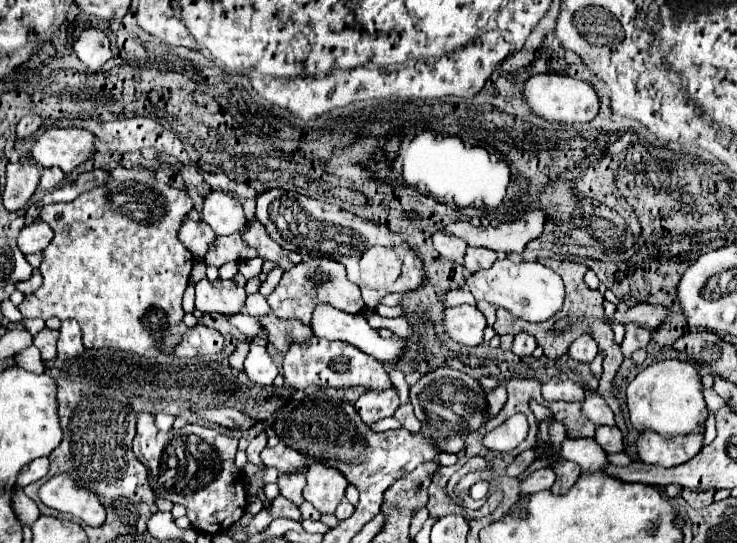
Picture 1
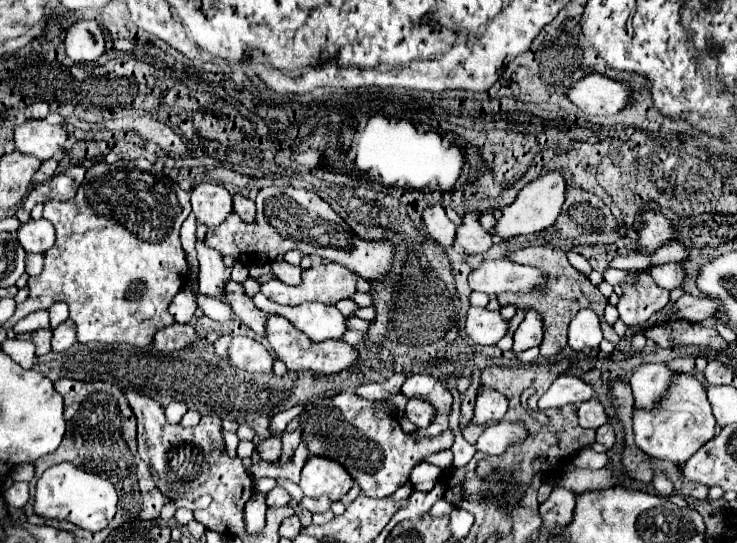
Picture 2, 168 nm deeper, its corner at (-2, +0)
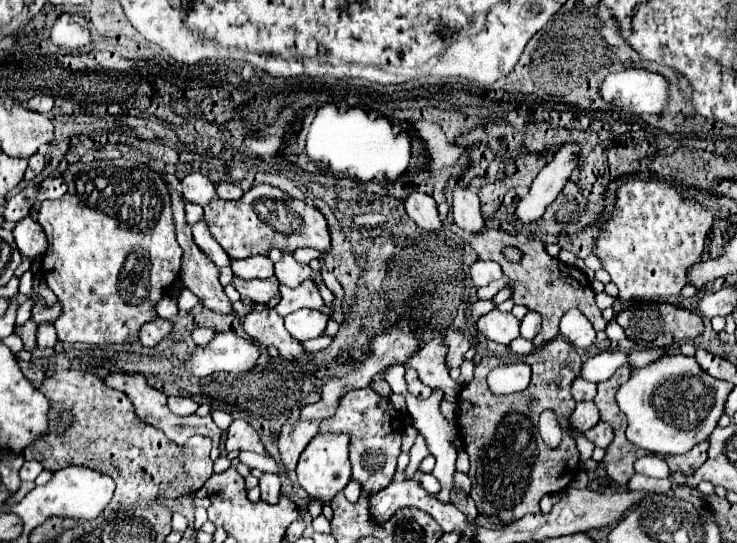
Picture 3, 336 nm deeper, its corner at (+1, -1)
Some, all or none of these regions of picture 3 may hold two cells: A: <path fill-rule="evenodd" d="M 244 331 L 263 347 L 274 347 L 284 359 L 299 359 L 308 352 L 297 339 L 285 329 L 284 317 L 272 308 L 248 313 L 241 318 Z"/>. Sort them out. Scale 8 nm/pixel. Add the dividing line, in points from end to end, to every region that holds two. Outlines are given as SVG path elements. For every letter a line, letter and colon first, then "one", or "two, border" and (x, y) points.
A: one

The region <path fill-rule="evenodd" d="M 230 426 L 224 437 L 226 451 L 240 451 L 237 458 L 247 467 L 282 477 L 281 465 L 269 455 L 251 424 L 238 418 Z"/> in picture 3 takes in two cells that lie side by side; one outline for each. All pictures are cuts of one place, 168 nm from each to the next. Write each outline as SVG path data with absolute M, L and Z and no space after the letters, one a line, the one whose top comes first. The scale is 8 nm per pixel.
M239 418L234 419L230 426L227 436L224 437L226 451L244 450L264 456L269 455L256 429L247 421Z
M241 450L237 458L239 458L241 463L244 465L246 464L247 467L251 469L255 468L263 473L273 473L280 477L283 475L281 465L277 464L275 459L273 459L270 455L264 456L259 453L253 453L253 451Z

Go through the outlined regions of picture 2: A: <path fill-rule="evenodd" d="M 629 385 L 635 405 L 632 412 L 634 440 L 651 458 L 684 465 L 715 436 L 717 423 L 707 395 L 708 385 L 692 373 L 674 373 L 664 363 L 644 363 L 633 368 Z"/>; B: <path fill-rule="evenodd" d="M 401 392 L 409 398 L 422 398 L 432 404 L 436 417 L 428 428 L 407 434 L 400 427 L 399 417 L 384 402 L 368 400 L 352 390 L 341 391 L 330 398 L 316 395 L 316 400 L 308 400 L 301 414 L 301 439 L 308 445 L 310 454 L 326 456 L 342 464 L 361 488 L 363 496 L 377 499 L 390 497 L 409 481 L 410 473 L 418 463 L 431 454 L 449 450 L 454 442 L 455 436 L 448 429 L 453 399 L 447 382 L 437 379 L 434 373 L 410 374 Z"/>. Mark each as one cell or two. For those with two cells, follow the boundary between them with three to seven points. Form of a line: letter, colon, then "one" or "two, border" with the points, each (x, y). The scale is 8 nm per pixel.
A: two, border (675, 373), (670, 378), (664, 394), (651, 408), (644, 409), (635, 406)
B: two, border (448, 429), (433, 437), (417, 438), (414, 434)

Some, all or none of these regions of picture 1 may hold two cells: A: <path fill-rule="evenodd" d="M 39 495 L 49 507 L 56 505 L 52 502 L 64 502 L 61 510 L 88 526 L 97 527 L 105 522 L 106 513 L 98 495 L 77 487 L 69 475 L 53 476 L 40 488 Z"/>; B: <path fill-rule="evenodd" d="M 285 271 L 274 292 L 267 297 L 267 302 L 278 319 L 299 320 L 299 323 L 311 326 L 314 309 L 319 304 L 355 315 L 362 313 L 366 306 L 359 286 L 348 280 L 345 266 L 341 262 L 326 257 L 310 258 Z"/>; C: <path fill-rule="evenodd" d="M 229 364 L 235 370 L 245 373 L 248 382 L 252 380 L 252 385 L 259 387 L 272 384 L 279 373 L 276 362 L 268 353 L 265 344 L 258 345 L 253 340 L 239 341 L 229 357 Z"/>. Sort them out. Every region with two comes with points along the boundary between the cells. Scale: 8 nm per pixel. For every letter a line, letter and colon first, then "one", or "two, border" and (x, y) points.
A: one
B: one
C: two, border (249, 342), (249, 350), (243, 360), (243, 372)

